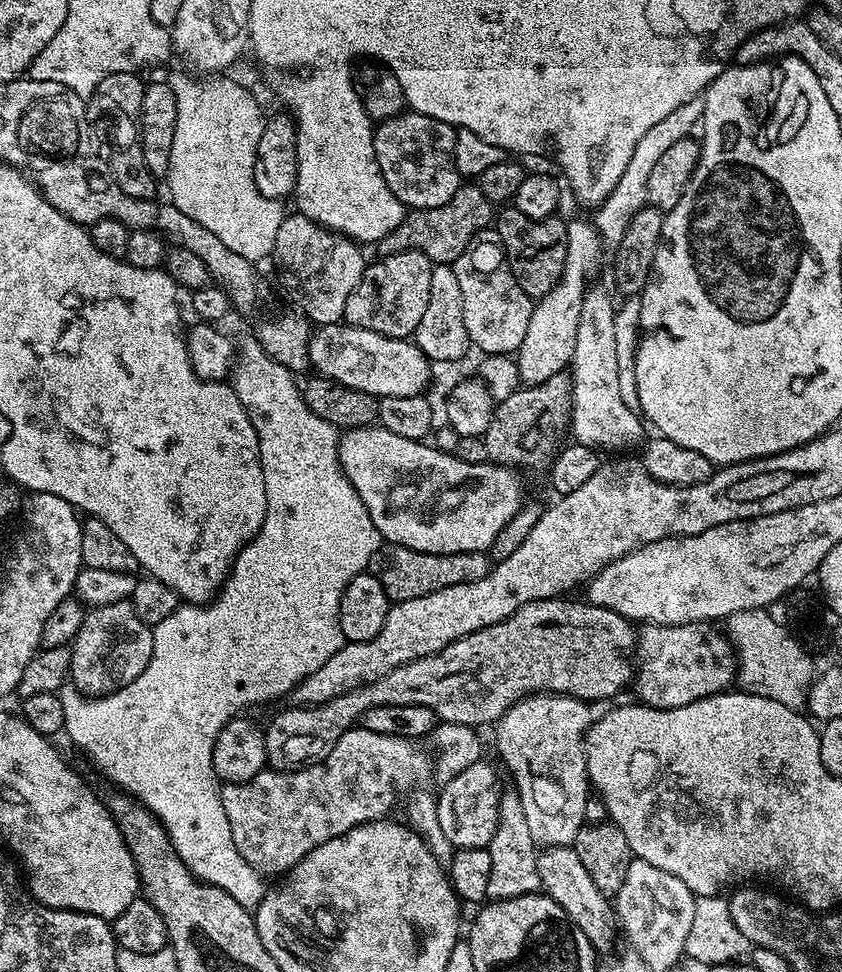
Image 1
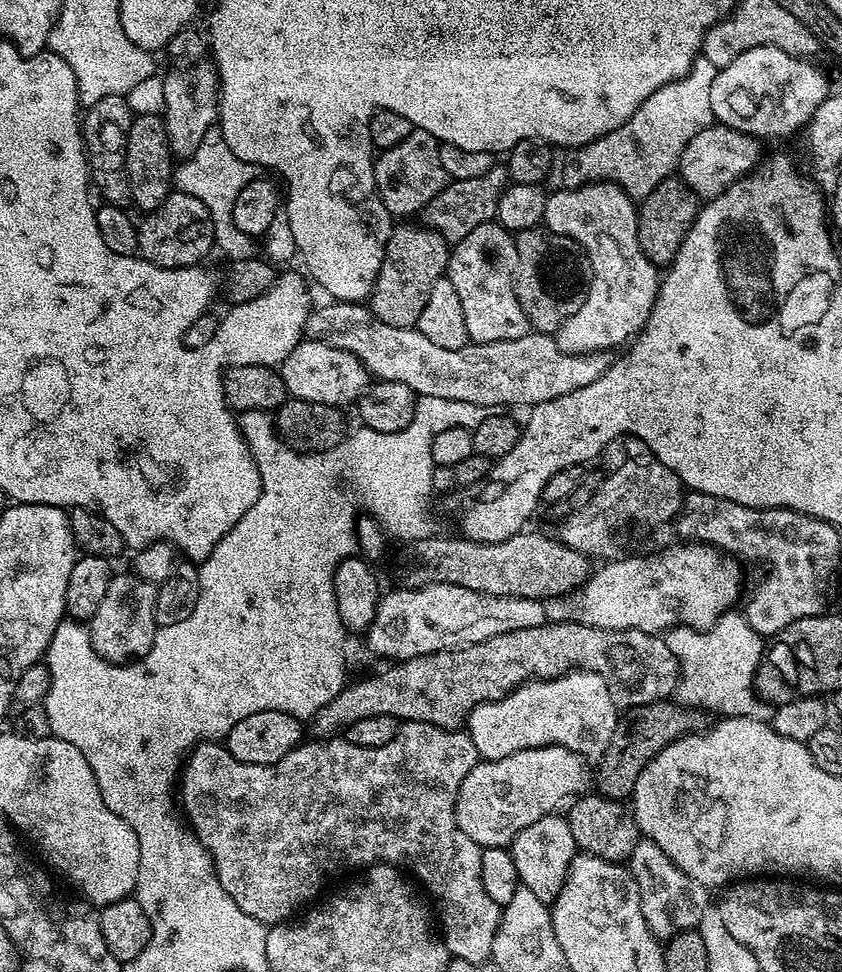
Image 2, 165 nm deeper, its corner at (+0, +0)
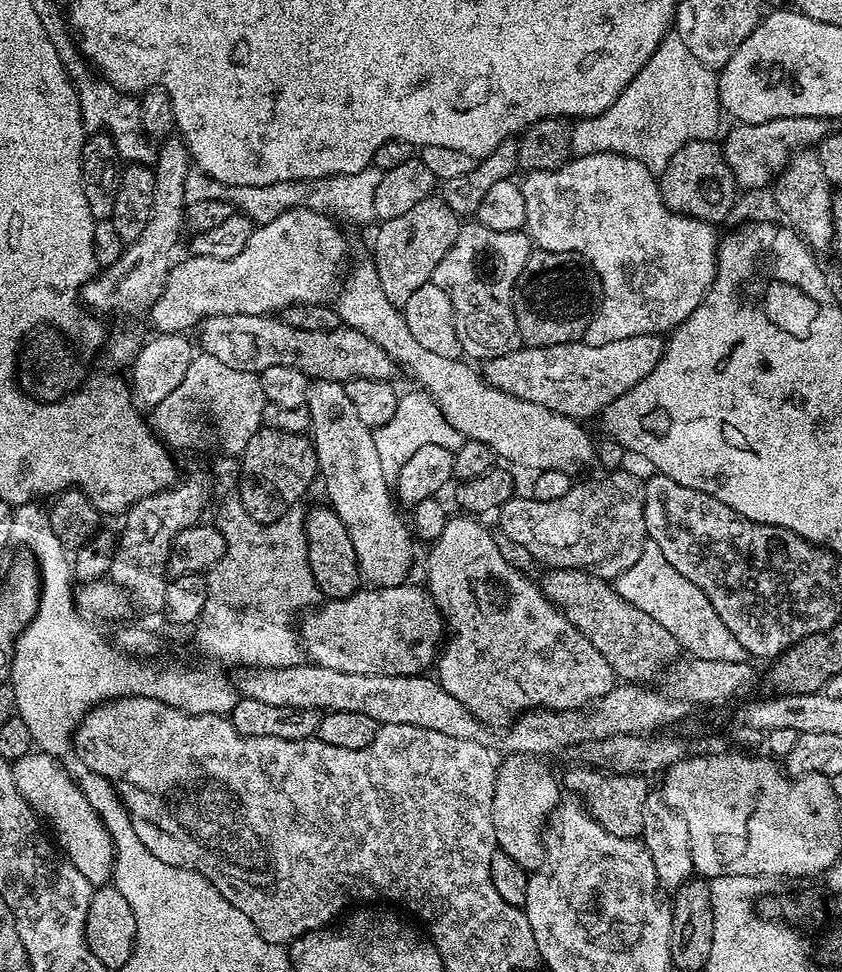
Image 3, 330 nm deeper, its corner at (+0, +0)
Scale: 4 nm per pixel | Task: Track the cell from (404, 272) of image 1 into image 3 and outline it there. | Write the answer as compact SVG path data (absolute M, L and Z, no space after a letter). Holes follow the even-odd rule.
M433 194L422 198L407 214L399 218L390 218L379 225L376 241L372 244L371 263L382 282L386 298L397 306L402 306L418 290L418 286L429 283L434 274L434 266L446 258L446 250L454 246L462 227L461 217L446 206L443 195Z

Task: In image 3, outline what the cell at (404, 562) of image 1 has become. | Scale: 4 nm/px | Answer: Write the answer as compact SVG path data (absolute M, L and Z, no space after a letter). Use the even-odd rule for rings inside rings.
M548 568L538 583L545 598L564 613L566 619L579 630L610 662L613 672L621 681L641 686L651 685L651 680L661 672L667 673L681 659L680 643L646 610L626 602L616 593L609 581L580 568Z

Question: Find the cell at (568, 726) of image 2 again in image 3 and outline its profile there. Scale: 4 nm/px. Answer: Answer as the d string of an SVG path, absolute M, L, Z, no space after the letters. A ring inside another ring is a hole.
M467 514L453 515L446 522L445 530L441 536L431 545L432 553L428 556L428 584L427 591L431 592L432 600L440 607L440 614L444 617L447 627L450 629L450 636L453 640L447 641L446 647L438 656L438 679L440 685L446 690L446 694L458 698L474 718L478 718L484 724L489 726L507 726L516 719L517 716L523 716L526 712L531 712L534 708L549 708L550 710L574 710L575 708L586 708L590 704L596 703L607 695L608 691L617 683L618 677L613 672L610 662L598 654L596 647L569 622L560 609L548 601L544 592L535 579L527 580L510 561L504 557L502 549L496 545L496 540L483 528L479 519L473 518Z

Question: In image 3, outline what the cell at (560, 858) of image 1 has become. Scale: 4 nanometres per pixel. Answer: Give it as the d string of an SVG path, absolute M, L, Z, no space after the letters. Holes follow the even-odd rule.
M508 754L499 761L496 769L496 785L494 786L494 802L492 817L494 818L494 834L499 851L510 854L518 866L533 873L544 861L544 830L552 811L562 803L562 784L548 773L543 759L535 756L517 756Z

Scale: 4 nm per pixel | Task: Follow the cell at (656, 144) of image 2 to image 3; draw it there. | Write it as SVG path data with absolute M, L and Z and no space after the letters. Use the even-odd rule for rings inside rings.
M669 34L664 37L658 50L654 50L650 62L646 62L646 66L638 70L634 82L630 82L630 86L626 86L626 90L618 94L614 106L602 110L602 114L586 116L572 124L572 154L573 157L607 152L622 154L642 162L642 166L659 174L670 162L670 158L674 158L674 154L678 154L678 150L686 146L686 142L713 139L720 128L720 116L722 117L722 109L717 73L702 66L702 62L698 62L698 58L690 54L682 38Z

